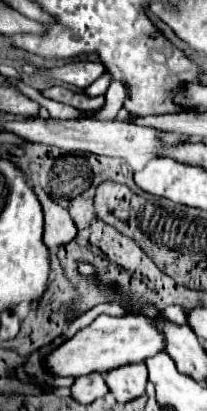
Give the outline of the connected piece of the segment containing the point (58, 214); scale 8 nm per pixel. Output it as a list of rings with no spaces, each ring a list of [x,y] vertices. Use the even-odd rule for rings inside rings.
[[[34,187],[34,191],[44,209],[44,243],[48,247],[54,247],[72,241],[72,237],[76,237],[76,225],[68,211],[52,201],[42,187]]]

